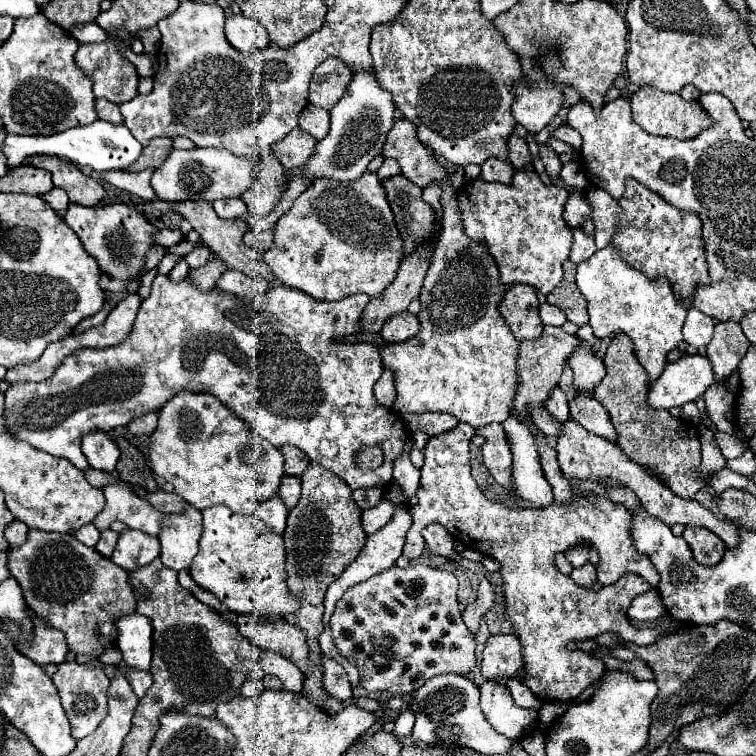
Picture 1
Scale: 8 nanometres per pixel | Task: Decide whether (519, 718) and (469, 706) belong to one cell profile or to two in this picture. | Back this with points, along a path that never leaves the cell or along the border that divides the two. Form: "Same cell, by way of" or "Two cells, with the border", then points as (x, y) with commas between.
Two cells, with the border (479, 688), (480, 706), (489, 723), (499, 733), (506, 735), (508, 738), (520, 740)

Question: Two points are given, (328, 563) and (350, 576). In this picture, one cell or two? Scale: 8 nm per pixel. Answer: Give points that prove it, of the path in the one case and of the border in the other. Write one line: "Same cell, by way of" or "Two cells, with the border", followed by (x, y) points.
Two cells, with the border (321, 650), (318, 638), (323, 628), (325, 593), (343, 574), (343, 571), (357, 559), (365, 546), (368, 536)

